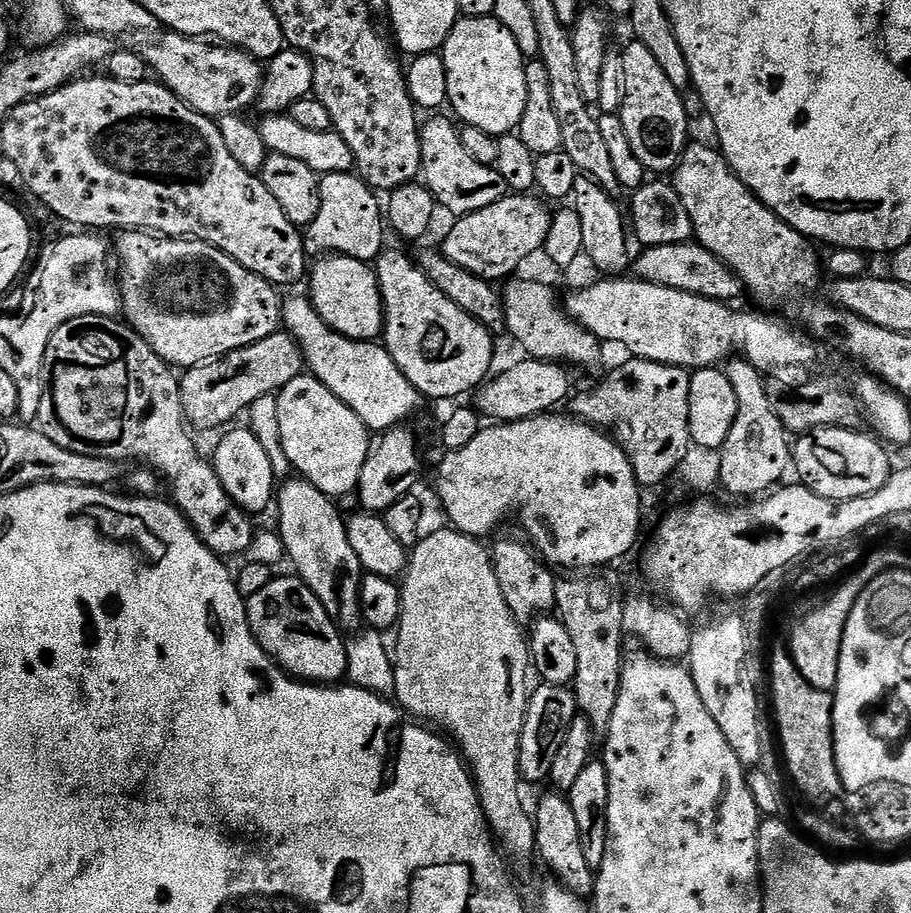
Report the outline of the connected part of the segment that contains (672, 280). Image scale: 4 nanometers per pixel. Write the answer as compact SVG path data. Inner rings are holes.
M698 242L654 246L653 248L644 248L641 253L641 256L637 260L635 257L634 260L635 275L641 280L658 286L689 292L707 300L736 302L732 300L745 295L744 286L740 280L717 256L710 254L710 250L706 250Z

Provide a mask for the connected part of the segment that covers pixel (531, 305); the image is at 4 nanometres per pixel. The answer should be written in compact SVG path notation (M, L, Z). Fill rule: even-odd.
M513 279L512 285L503 289L504 298L504 324L508 332L525 348L527 355L534 360L550 360L563 362L565 365L577 364L580 368L592 368L600 360L600 348L602 341L593 332L586 330L568 315L562 307L562 300L556 297L557 289L550 285L543 285L539 282L528 282Z

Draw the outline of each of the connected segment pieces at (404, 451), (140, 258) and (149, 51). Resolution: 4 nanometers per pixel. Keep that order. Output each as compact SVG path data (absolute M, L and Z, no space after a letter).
M408 426L388 428L377 432L368 441L366 463L360 479L360 508L366 512L383 514L398 498L409 495L420 480L420 444Z
M124 230L117 236L114 252L120 255L118 283L123 319L173 369L197 368L281 331L282 296L276 293L277 285L255 276L212 244L135 230Z
M171 30L157 31L145 40L148 41L139 45L138 51L155 79L198 114L213 118L239 116L247 113L247 108L259 101L266 68L243 48L183 36L181 32Z

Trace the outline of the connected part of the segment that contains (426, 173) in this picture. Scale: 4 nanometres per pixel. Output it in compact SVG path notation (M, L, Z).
M436 114L433 120L423 121L420 130L420 145L422 146L422 162L420 170L423 183L432 191L432 196L436 199L437 205L448 212L453 212L453 217L459 218L471 214L474 211L480 211L486 206L492 206L504 196L509 195L510 190L506 182L496 173L495 167L487 168L482 166L473 158L467 150L462 150L462 138L460 137L460 128L452 125L446 117Z

